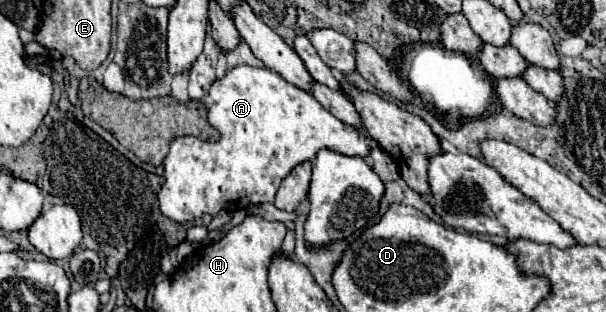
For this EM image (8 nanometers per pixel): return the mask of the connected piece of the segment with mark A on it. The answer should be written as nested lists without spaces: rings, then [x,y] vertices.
[[[237,66],[229,70],[219,82],[215,82],[205,98],[205,106],[209,110],[209,122],[221,132],[221,140],[205,142],[199,138],[183,138],[173,140],[165,166],[165,184],[161,186],[157,198],[161,212],[175,222],[193,222],[203,214],[215,216],[219,210],[233,212],[235,208],[247,208],[249,204],[273,202],[275,192],[281,180],[301,162],[313,160],[321,148],[329,148],[333,152],[345,156],[361,156],[365,158],[377,144],[367,132],[357,130],[339,118],[335,118],[329,110],[325,110],[309,92],[289,84],[277,72],[269,68],[253,68],[253,66]]]

